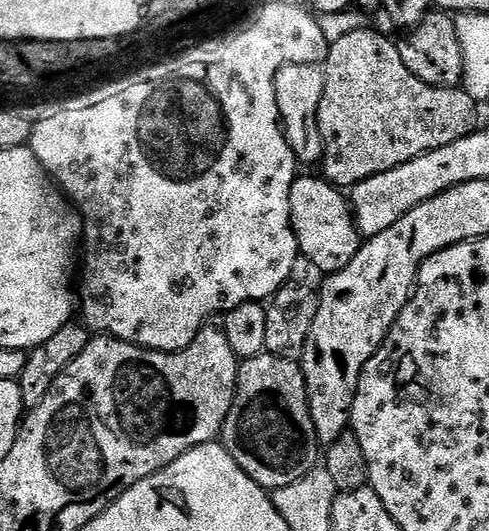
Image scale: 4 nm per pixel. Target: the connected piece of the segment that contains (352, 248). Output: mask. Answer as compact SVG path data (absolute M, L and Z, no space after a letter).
M298 176L291 187L291 223L297 236L297 247L302 258L305 257L321 272L321 275L343 271L355 259L361 249L363 238L353 218L350 198L345 197L338 186L326 181L324 176Z

